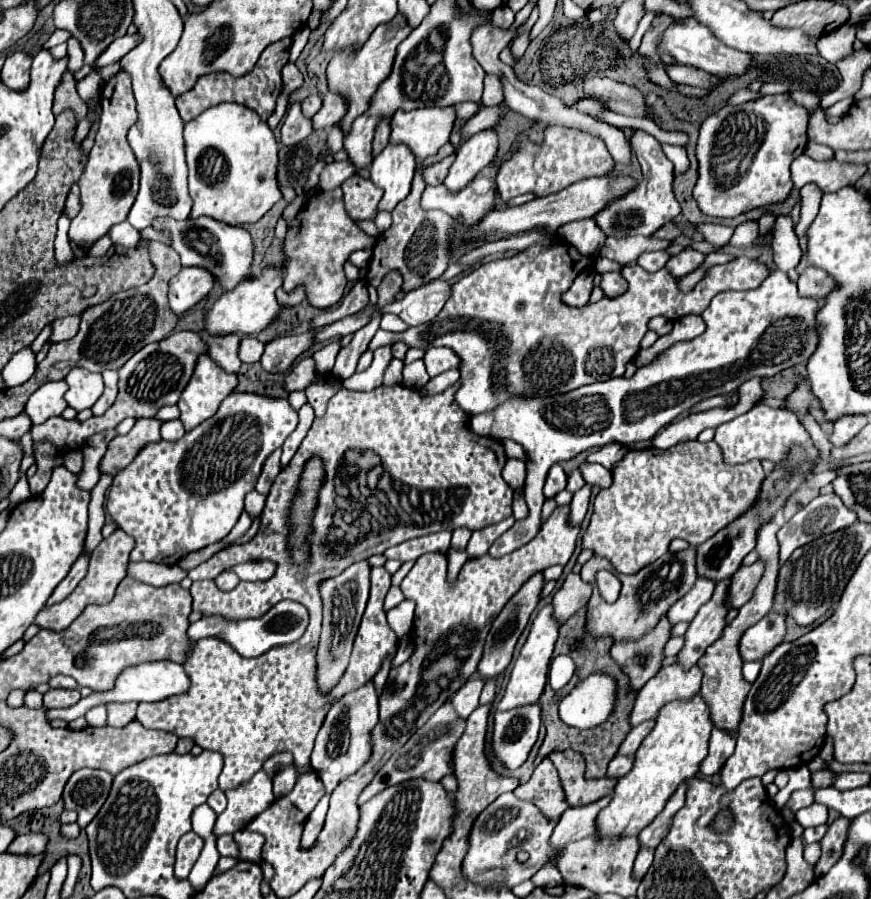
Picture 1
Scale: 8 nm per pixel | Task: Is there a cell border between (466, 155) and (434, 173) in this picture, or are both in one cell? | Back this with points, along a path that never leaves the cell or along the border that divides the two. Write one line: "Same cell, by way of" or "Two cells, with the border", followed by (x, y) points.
Two cells, with the border (442, 184), (444, 177), (447, 177), (450, 165), (455, 161), (456, 153)

